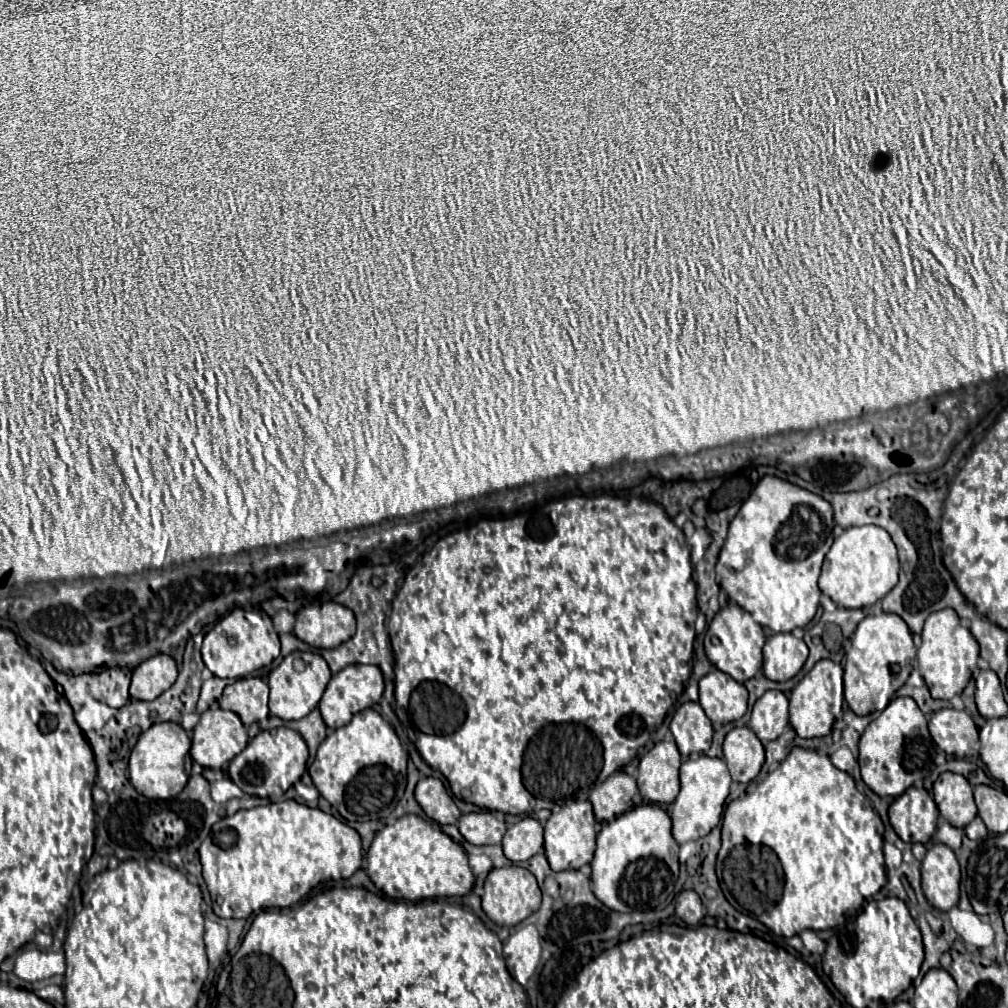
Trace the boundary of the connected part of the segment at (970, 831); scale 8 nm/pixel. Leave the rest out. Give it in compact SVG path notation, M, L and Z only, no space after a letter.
M977 816L967 828L965 828L965 834L971 838L971 840L981 840L987 836L987 828L983 824L983 820Z

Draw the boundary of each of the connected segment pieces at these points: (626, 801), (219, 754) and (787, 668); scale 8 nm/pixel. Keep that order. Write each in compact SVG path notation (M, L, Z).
M623 770L615 772L599 788L593 788L589 800L593 804L593 814L599 822L611 822L613 818L643 802L635 778L631 778Z
M209 708L191 737L191 758L205 768L221 770L247 746L247 728L235 712Z
M773 634L763 646L763 674L783 682L793 678L807 660L807 644L793 634Z

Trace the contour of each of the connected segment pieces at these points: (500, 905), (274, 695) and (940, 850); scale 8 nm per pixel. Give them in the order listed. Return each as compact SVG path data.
M521 866L493 868L483 886L483 910L497 926L517 926L541 906L541 890L535 876Z
M291 652L283 662L269 674L269 710L281 720L301 720L305 718L321 700L327 684L331 680L331 670L323 656L313 652Z
M933 844L921 864L921 886L931 906L951 910L959 902L961 870L955 852L945 844Z

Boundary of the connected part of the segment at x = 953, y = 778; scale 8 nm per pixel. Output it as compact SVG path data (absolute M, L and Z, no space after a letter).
M943 772L933 784L933 798L940 816L955 828L965 828L977 816L973 790L961 774Z

